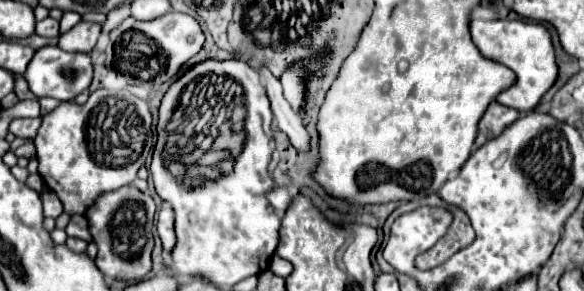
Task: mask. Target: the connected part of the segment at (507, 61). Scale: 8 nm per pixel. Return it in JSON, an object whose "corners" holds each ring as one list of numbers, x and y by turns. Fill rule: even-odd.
{"corners":[[471,19,469,31,471,31,473,43,477,45,483,57,509,67,517,77,511,87,507,87,505,91,497,95,497,101,505,107,515,107,517,111,531,111,533,101,539,101,543,93,557,79,557,63,555,63,555,53,553,53,549,31,539,23,527,23,519,19,515,21]]}

